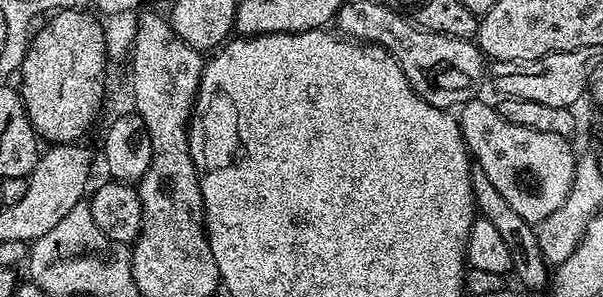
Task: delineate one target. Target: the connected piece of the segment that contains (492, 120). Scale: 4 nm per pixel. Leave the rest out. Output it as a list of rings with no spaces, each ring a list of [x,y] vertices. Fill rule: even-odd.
[[[474,97],[469,102],[461,104],[459,122],[461,136],[465,139],[465,145],[476,166],[485,174],[487,181],[491,181],[491,185],[495,185],[495,189],[503,193],[507,205],[511,205],[511,209],[515,209],[519,217],[523,217],[528,223],[538,225],[550,217],[551,213],[561,209],[567,201],[567,195],[571,193],[572,179],[576,177],[578,156],[573,153],[574,144],[570,140],[555,133],[539,133],[535,129],[523,129],[523,125],[511,125],[511,121],[503,121],[492,102],[484,103],[481,97]]]

